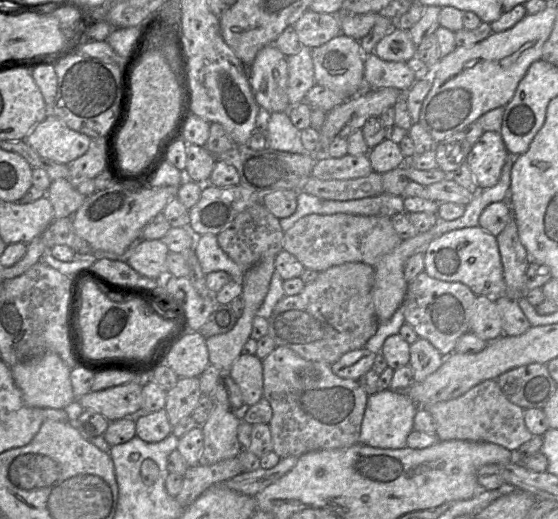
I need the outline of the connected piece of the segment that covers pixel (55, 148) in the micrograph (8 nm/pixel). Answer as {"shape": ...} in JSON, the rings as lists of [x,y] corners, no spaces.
{"shape":[[[49,113],[24,140],[40,156],[68,165],[88,150],[92,138],[72,130]]]}

